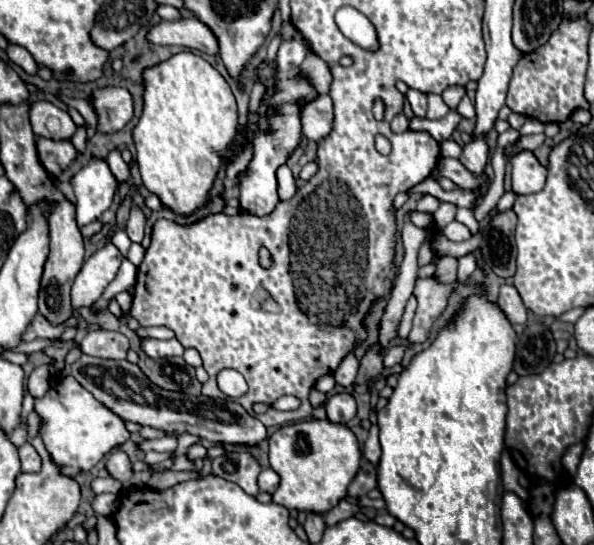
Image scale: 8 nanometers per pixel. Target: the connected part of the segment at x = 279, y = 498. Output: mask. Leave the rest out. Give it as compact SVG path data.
M309 418L285 424L269 436L269 462L271 468L281 476L273 502L289 510L295 508L299 512L325 514L347 496L347 488L361 464L361 450L355 434L345 424L335 424L327 418Z

